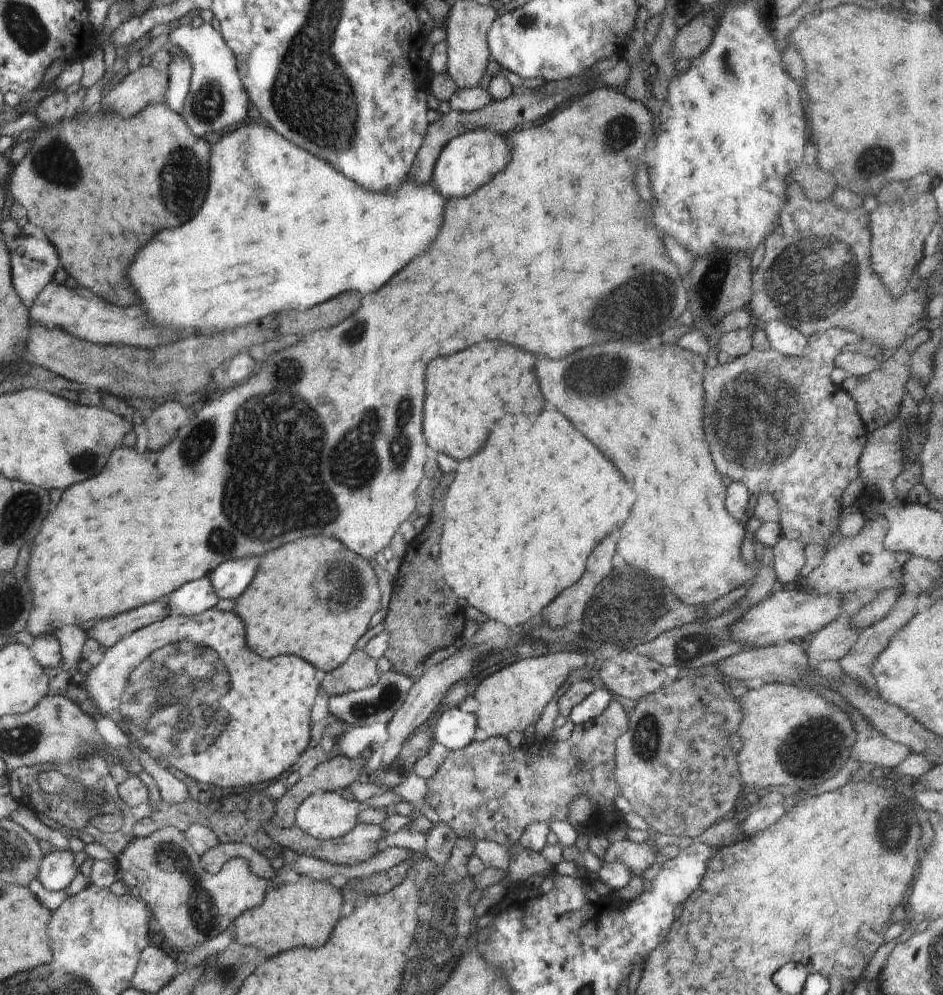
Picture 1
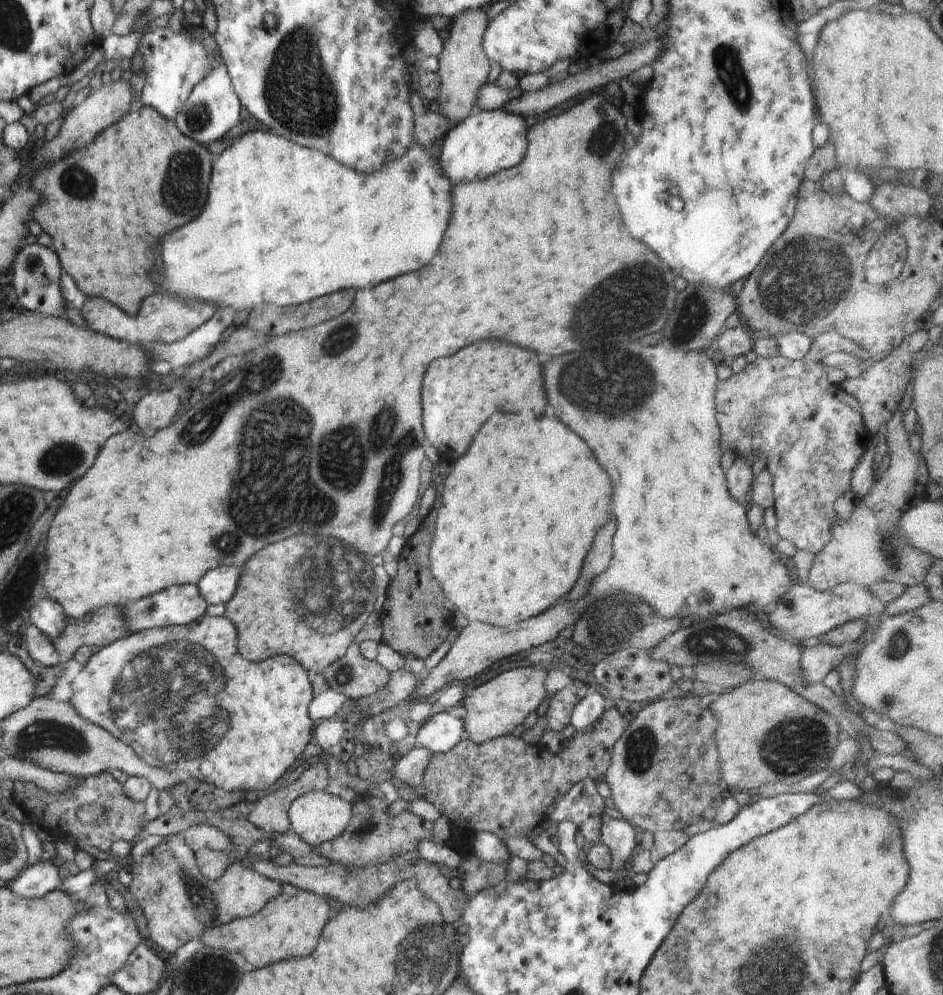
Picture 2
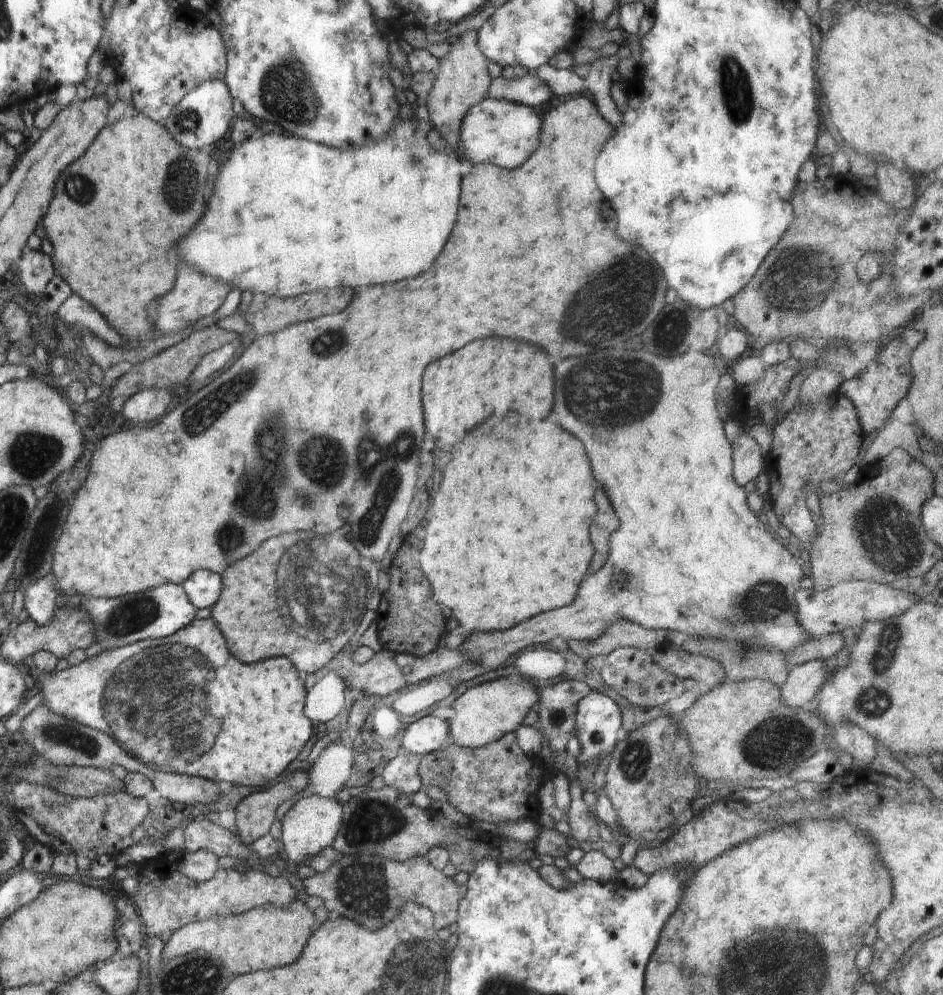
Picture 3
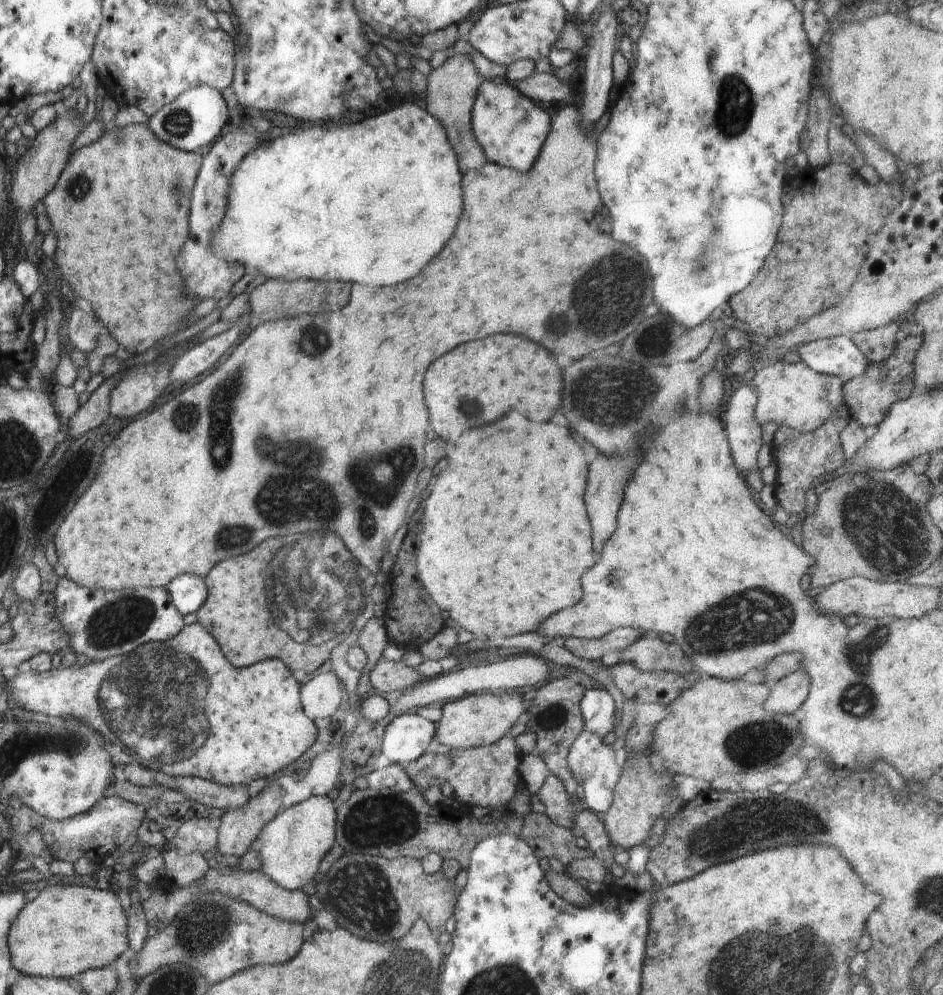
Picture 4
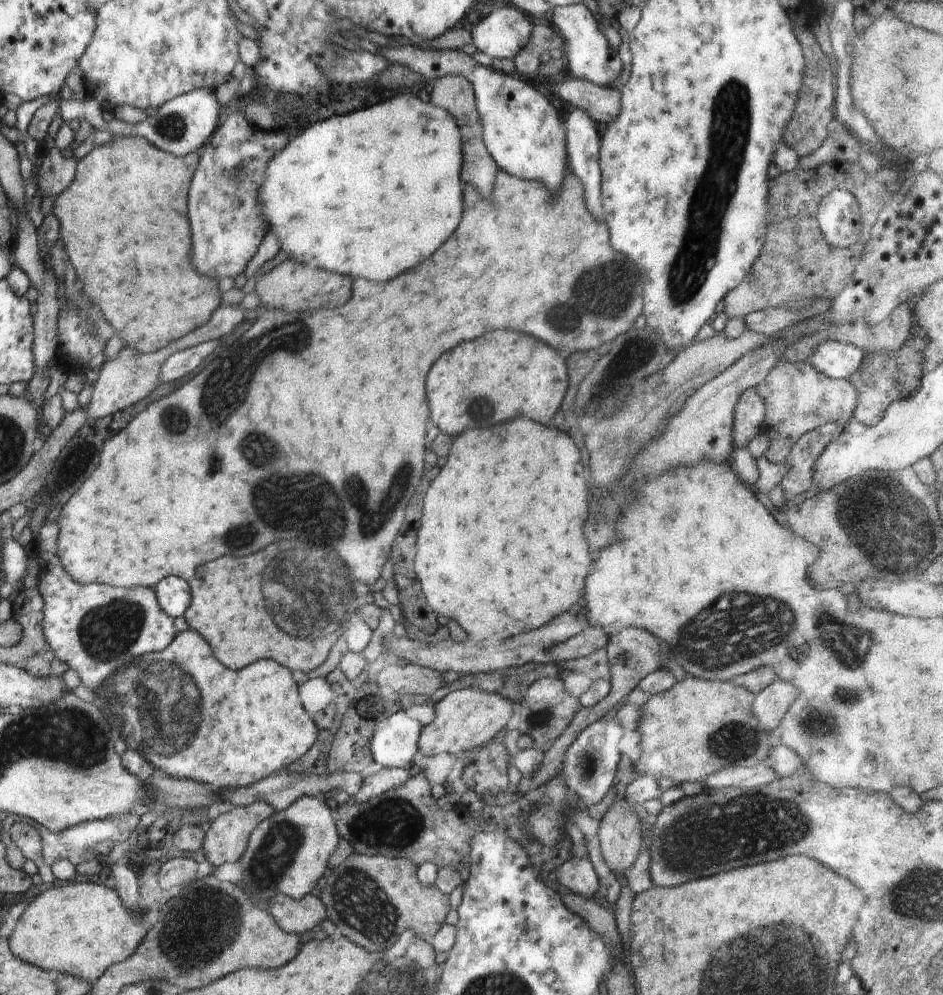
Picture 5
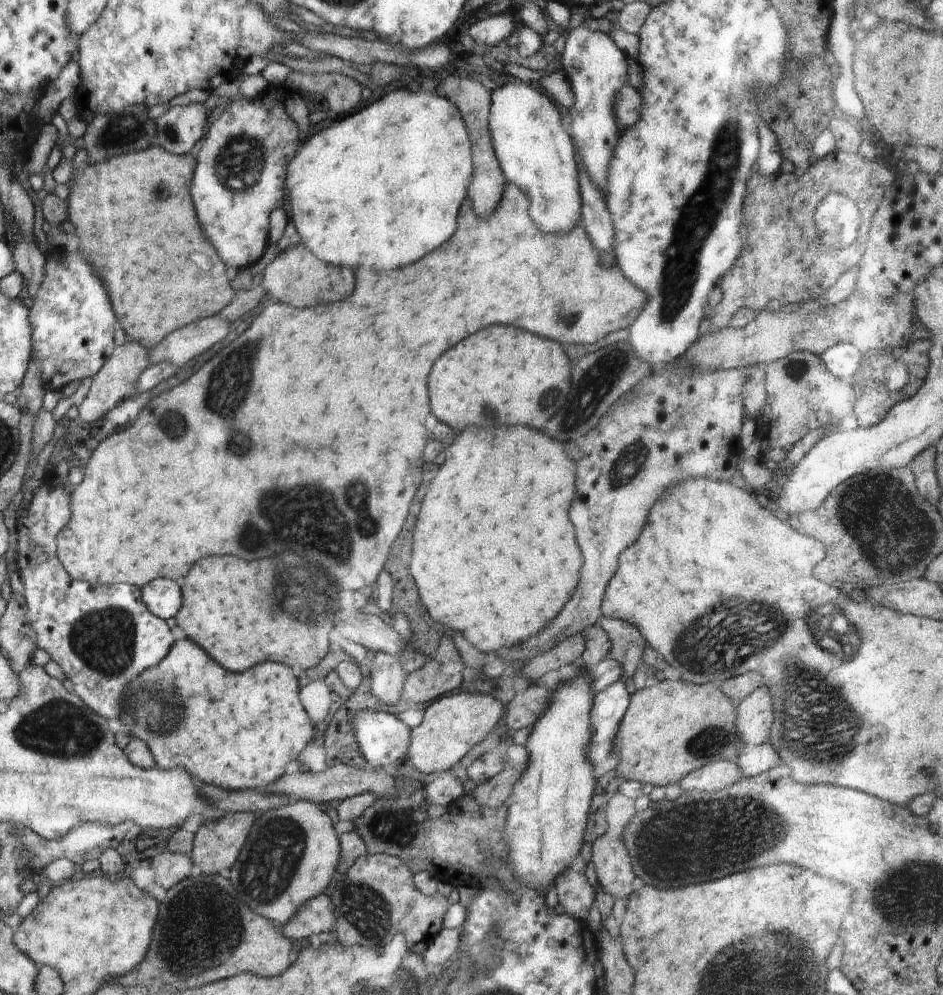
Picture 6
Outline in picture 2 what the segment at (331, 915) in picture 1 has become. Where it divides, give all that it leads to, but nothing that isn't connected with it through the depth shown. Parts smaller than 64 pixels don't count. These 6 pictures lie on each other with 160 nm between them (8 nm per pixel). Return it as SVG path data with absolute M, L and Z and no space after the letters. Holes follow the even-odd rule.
M298 889L293 896L280 893L271 898L259 913L251 917L236 917L234 920L203 930L200 939L206 947L218 947L228 952L237 952L248 960L247 966L260 968L280 962L284 958L310 956L316 948L324 924L330 916L328 898L313 892Z

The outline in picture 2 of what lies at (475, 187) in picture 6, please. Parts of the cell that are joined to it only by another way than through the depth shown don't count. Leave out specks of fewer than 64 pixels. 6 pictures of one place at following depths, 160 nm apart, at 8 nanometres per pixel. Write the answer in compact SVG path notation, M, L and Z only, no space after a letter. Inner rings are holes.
M486 10L464 11L451 21L448 39L443 43L443 49L438 58L441 91L437 101L442 114L454 124L463 121L477 109L475 102L478 89L487 82L491 60L484 52L482 41L488 23Z

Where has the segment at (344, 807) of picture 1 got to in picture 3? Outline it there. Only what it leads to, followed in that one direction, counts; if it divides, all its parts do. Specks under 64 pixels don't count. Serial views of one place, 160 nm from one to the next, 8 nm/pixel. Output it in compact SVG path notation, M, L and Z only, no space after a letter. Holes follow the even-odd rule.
M309 794L299 799L287 812L282 820L282 842L285 846L285 875L297 884L295 879L297 865L306 865L308 858L322 852L334 842L342 822L343 806L334 797L321 797Z

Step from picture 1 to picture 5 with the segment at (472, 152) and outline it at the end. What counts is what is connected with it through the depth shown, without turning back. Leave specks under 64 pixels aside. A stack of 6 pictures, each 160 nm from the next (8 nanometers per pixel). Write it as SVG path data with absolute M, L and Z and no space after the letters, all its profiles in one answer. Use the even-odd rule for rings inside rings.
M417 46L381 48L381 54L393 63L409 66L426 79L444 75L462 75L473 86L483 141L494 162L512 176L526 180L542 180L548 190L556 192L565 179L566 139L564 122L556 108L534 87L518 76L485 67L463 52L436 51Z

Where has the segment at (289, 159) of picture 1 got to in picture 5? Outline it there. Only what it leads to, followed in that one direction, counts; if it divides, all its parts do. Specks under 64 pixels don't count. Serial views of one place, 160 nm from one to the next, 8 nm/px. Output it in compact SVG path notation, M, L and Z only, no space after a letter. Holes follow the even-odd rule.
M396 94L390 100L384 100L376 106L344 114L340 116L331 116L326 122L316 122L308 126L297 137L290 138L286 145L272 160L270 166L266 166L266 176L262 182L262 188L258 189L257 199L261 209L261 218L266 220L268 230L280 242L281 250L288 252L289 258L305 263L307 267L313 269L324 268L324 270L334 270L352 278L366 278L374 282L386 282L396 278L398 274L414 268L418 262L424 262L434 254L436 248L440 248L448 236L456 230L460 216L462 216L462 184L460 182L460 170L463 165L462 132L457 125L456 119L446 109L437 107L432 103L425 103L416 96L408 94ZM362 250L370 250L368 264L362 264L368 270L358 268L358 254Z

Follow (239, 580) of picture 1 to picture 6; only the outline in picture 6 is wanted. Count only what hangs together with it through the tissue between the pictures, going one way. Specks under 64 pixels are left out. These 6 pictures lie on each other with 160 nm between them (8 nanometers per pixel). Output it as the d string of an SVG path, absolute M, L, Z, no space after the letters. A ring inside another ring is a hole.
M158 578L145 584L141 588L141 595L150 612L164 620L176 616L182 606L180 586L172 579Z

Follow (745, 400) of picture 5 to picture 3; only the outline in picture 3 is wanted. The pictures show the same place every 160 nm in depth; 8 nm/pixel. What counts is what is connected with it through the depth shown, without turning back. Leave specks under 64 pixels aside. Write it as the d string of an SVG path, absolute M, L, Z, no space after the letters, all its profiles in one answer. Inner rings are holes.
M747 429L740 432L731 446L733 477L739 487L744 488L765 470L766 459L762 457L760 445L747 434Z

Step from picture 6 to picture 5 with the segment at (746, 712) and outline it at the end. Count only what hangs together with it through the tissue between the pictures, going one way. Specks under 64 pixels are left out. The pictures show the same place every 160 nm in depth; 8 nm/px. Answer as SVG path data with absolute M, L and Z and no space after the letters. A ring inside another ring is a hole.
M776 680L754 697L751 711L765 729L775 730L798 695L792 683Z

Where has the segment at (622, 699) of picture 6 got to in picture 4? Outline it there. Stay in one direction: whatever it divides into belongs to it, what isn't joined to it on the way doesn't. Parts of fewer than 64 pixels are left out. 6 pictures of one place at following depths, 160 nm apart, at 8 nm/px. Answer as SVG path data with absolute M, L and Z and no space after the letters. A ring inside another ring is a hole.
M586 729L578 735L572 743L567 756L567 763L570 772L577 778L577 783L584 790L584 808L593 814L606 812L614 800L614 789L620 778L621 767L616 763L614 751L617 746L606 746L603 738L591 733Z

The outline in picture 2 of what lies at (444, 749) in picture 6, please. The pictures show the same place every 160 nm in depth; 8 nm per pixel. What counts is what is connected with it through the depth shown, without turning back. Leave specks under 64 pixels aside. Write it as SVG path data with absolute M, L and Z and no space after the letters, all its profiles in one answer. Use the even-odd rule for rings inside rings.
M538 665L519 667L498 674L488 682L474 688L471 695L463 700L466 716L464 721L466 738L477 745L512 734L530 712L539 712L542 700L547 694L544 681L549 668Z

